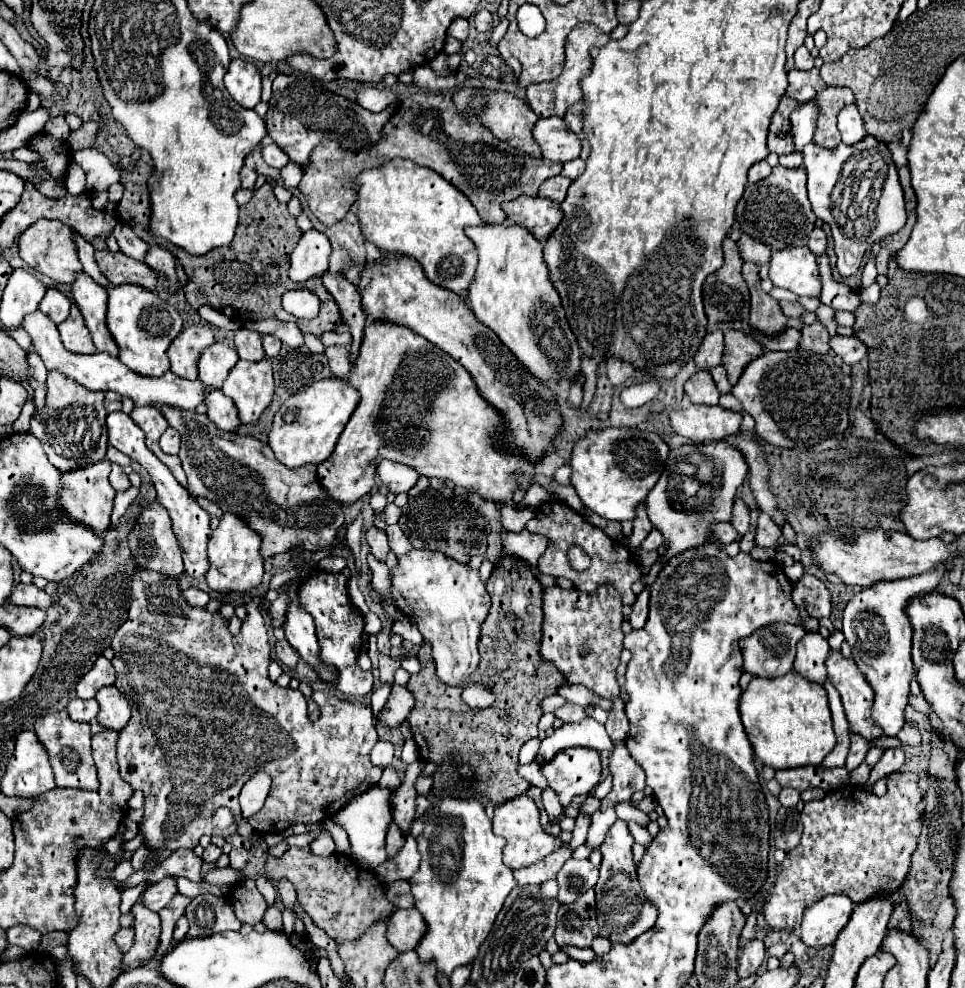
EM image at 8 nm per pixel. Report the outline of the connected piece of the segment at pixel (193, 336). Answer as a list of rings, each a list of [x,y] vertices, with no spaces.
[[[189,325],[185,327],[177,339],[173,339],[169,347],[171,373],[183,379],[197,379],[197,361],[203,349],[215,343],[213,331],[205,325]]]

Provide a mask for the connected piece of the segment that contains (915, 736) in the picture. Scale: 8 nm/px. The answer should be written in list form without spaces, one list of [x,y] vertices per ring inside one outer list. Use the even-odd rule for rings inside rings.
[[[907,721],[905,727],[903,727],[903,745],[909,745],[909,747],[917,747],[921,743],[921,733],[917,731],[915,723]]]

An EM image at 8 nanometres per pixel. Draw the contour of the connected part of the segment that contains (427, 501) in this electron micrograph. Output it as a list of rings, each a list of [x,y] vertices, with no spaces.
[[[429,487],[423,493],[409,497],[407,505],[401,511],[403,513],[399,525],[415,549],[441,551],[461,563],[469,563],[473,555],[485,555],[489,523],[473,507],[473,503],[467,501],[467,497],[457,495],[453,489]]]

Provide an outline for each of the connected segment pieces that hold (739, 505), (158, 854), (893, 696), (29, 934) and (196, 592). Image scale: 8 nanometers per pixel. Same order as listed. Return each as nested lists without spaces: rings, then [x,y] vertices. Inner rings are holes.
[[[741,499],[735,501],[733,515],[731,515],[729,523],[735,527],[735,531],[739,533],[739,537],[743,537],[749,531],[749,509],[747,509],[747,505]]]
[[[141,845],[135,853],[133,853],[133,859],[131,859],[131,865],[135,871],[141,871],[147,863],[161,863],[163,859],[167,859],[173,851],[165,851],[165,849],[151,849],[147,845]]]
[[[937,565],[933,571],[909,577],[909,579],[895,579],[895,581],[877,581],[871,587],[853,595],[843,611],[843,633],[847,643],[853,649],[853,659],[857,667],[863,671],[871,687],[875,689],[875,703],[873,703],[873,719],[885,731],[885,735],[897,735],[903,727],[903,711],[909,697],[909,681],[915,673],[911,661],[911,639],[913,627],[905,613],[909,601],[913,597],[921,597],[937,589],[941,579],[945,577],[945,567]],[[863,619],[871,619],[871,631],[863,627]]]
[[[15,925],[7,931],[7,943],[9,945],[19,945],[25,951],[37,951],[41,941],[41,933],[27,927],[27,925]]]
[[[195,587],[185,589],[183,595],[189,601],[189,605],[193,605],[193,607],[205,607],[209,603],[209,595],[205,591],[201,591],[201,589],[195,589]]]

